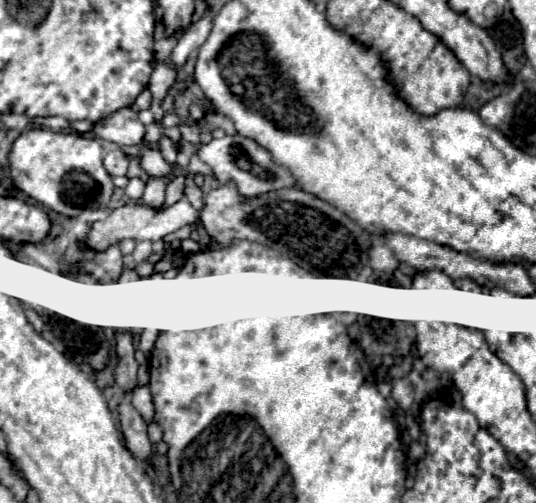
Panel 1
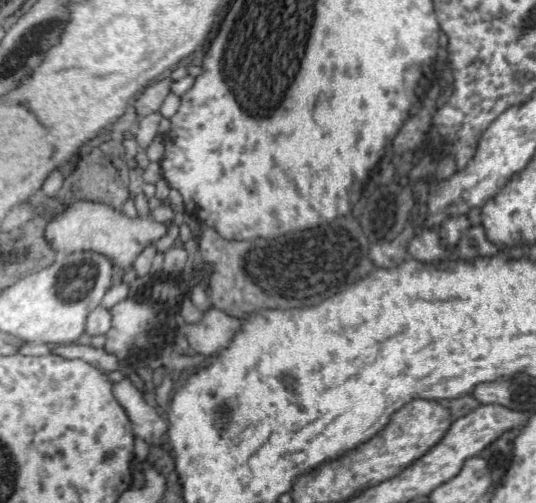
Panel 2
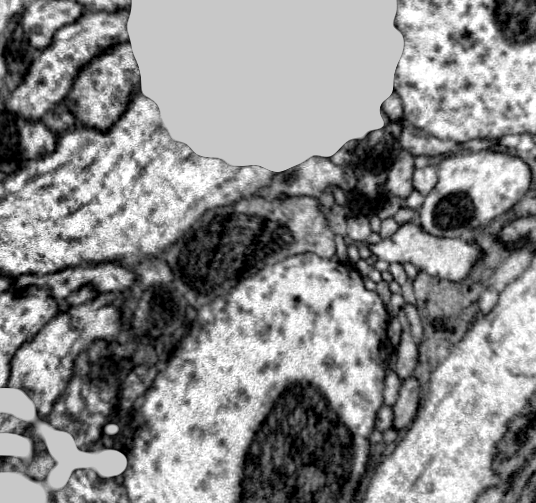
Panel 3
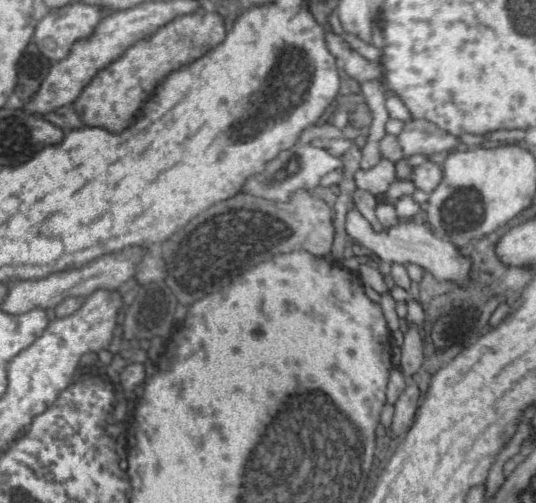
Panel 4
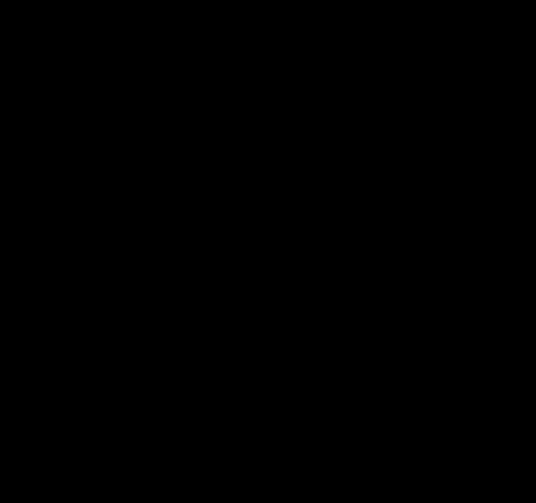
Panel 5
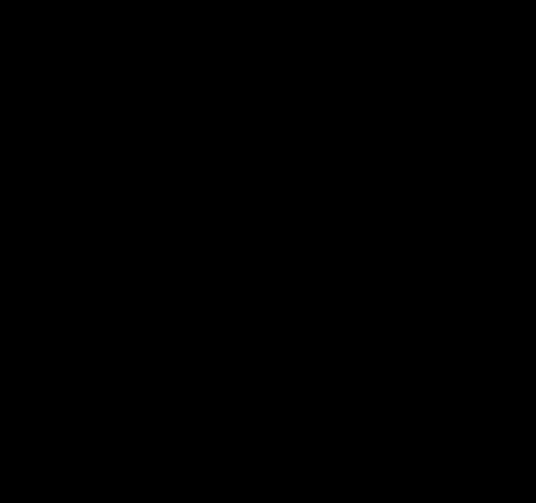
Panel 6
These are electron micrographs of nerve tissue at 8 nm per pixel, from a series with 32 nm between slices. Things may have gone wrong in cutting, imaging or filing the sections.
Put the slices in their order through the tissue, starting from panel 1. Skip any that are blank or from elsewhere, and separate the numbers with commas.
1, 4, 3, 2

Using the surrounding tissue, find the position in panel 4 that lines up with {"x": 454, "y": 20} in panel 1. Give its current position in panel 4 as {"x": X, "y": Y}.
{"x": 89, "y": 52}

